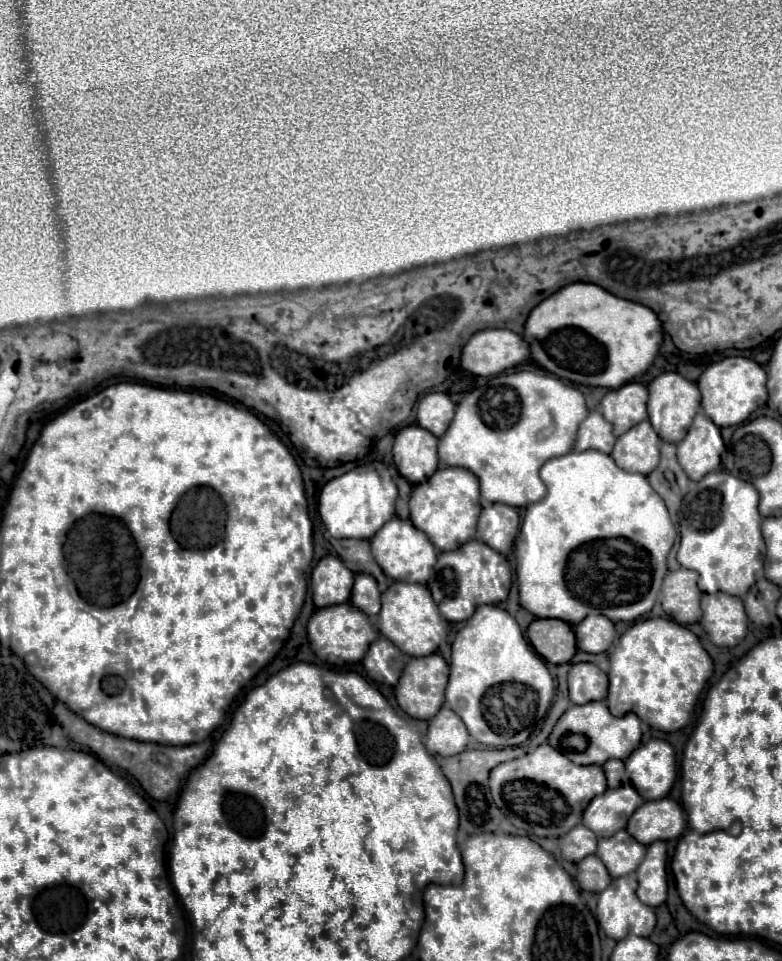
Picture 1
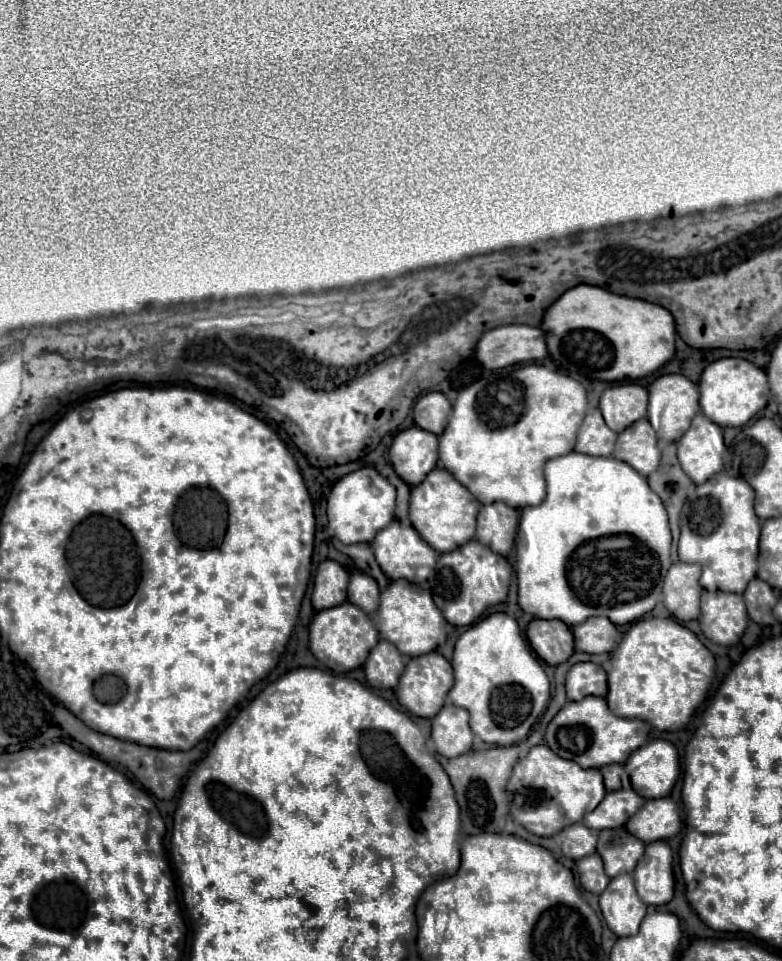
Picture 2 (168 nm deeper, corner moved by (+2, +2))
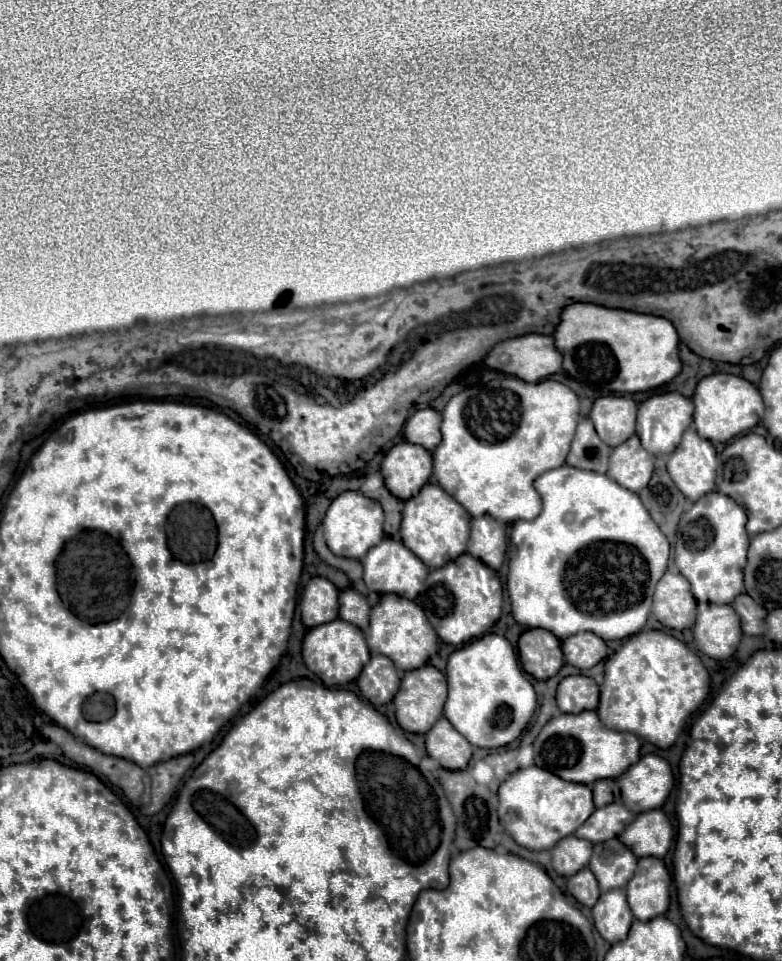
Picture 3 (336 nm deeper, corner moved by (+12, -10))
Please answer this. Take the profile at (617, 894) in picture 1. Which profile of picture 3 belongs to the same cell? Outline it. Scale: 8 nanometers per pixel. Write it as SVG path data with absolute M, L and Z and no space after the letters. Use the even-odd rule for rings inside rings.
M620 888L604 892L598 898L596 906L592 908L592 916L596 930L610 944L622 942L628 936L628 930L634 920L632 912L628 910L628 902L624 898L624 890Z

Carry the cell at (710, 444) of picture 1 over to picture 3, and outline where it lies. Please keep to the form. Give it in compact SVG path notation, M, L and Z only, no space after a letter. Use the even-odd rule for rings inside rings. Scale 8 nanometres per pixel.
M688 428L680 446L668 460L668 474L678 490L692 502L716 490L716 450L700 438L694 428Z

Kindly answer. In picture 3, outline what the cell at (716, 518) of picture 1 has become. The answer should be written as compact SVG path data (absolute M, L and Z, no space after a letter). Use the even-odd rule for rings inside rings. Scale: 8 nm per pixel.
M708 492L680 518L674 564L690 582L692 594L698 602L730 604L738 594L745 592L744 566L747 564L749 544L744 508L732 502L726 494Z

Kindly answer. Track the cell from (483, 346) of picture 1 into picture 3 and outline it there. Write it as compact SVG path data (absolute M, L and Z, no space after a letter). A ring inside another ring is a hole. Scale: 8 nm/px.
M524 334L524 336L516 336L510 340L498 342L490 348L490 352L482 360L482 364L486 368L492 368L492 370L498 370L504 374L512 374L524 382L538 382L550 374L562 372L562 358L554 348L554 338L542 336L542 334Z

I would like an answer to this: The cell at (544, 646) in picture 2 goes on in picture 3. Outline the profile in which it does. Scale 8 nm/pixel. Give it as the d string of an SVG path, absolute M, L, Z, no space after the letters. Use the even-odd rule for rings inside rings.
M540 628L526 630L520 636L518 654L522 668L538 680L552 678L564 664L560 640L552 632Z

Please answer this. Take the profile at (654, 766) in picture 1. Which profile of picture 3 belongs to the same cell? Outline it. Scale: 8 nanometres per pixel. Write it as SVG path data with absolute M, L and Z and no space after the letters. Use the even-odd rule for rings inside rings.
M646 754L618 778L618 786L622 790L622 804L638 814L662 808L674 786L674 778L664 758Z

